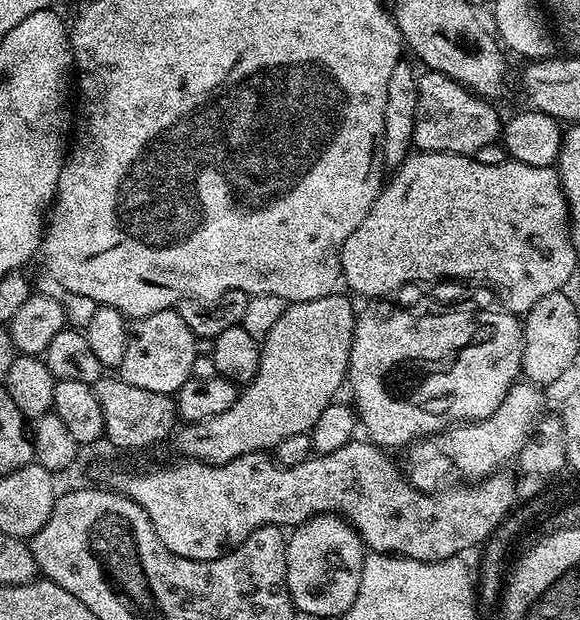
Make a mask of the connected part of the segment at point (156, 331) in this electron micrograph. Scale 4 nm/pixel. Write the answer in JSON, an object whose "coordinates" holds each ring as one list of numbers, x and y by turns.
{"coordinates":[[171,309,152,313,137,320,126,336,124,361,120,368,120,378,136,389,152,389,152,393,173,396,192,378,192,361,197,357,195,336,188,325,184,325,177,310]]}

